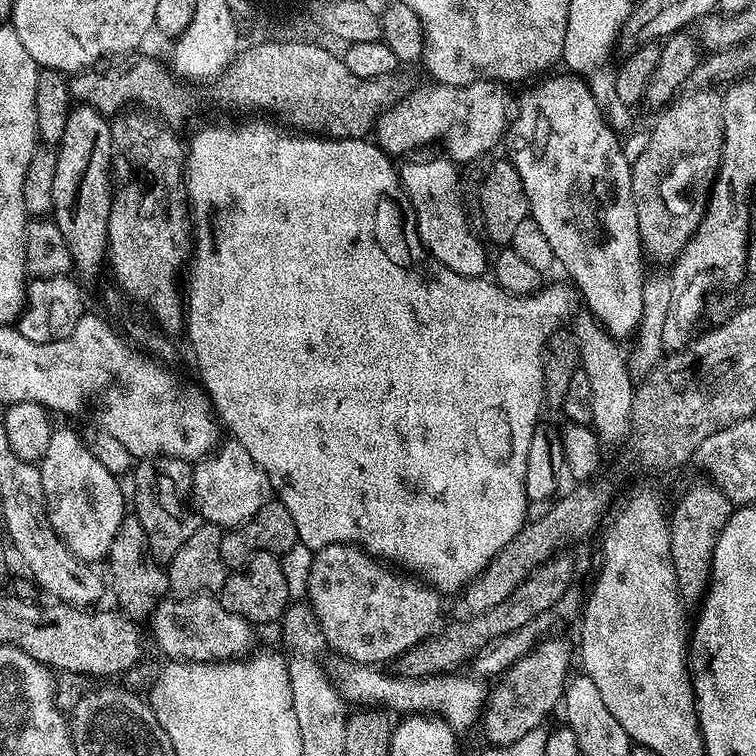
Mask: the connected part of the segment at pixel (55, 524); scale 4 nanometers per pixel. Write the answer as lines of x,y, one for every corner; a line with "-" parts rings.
57,427
53,431
50,446
46,446
46,454
38,461
38,467
52,529
80,560
103,561
126,515
126,492
120,489
121,481
94,458
81,433
72,428

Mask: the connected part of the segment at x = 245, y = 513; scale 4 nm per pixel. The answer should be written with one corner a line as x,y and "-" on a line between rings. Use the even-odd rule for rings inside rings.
228,438
225,441
225,444
223,441
215,451
205,456
193,467
190,500
195,511
199,512
207,523
217,524
222,530
231,530
239,528
247,520
254,518
254,514
258,514
258,510
262,510
262,506
268,503
273,491
272,484
266,478
266,474
257,466
254,458
250,458
250,454
246,454
246,449
237,440

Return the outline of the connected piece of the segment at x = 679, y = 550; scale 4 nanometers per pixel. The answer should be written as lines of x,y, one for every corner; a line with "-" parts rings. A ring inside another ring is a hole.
713,482
692,484
680,496
676,509
671,509
670,554
674,558
674,574
678,578
680,598
685,602
703,601
712,579
712,559
716,539
722,534
726,522
730,522
734,505
730,498

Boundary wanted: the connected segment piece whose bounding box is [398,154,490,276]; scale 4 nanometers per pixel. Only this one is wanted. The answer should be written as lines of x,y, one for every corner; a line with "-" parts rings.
439,154
433,160
412,160
401,163
398,168
400,181
416,211
416,225
424,249
442,262
454,274
484,276
490,268
490,256
480,245
481,237
472,231
464,209
464,197
460,187
461,169
447,155

